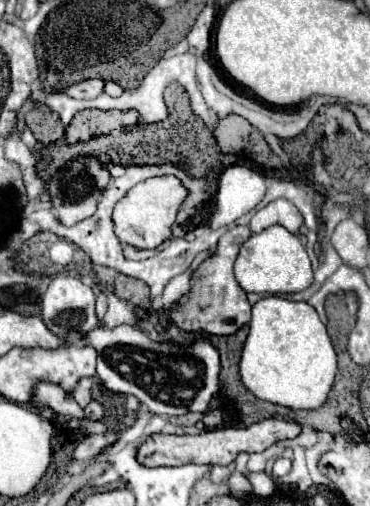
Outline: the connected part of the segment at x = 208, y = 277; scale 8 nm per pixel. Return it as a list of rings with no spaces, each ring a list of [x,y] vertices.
[[[235,226],[227,230],[217,250],[211,258],[207,258],[193,274],[193,288],[187,296],[181,298],[181,302],[171,310],[171,320],[181,330],[187,332],[203,332],[203,334],[233,334],[251,318],[251,304],[247,302],[245,292],[241,290],[239,282],[233,274],[233,264],[239,254],[241,244],[251,236],[249,226]]]

